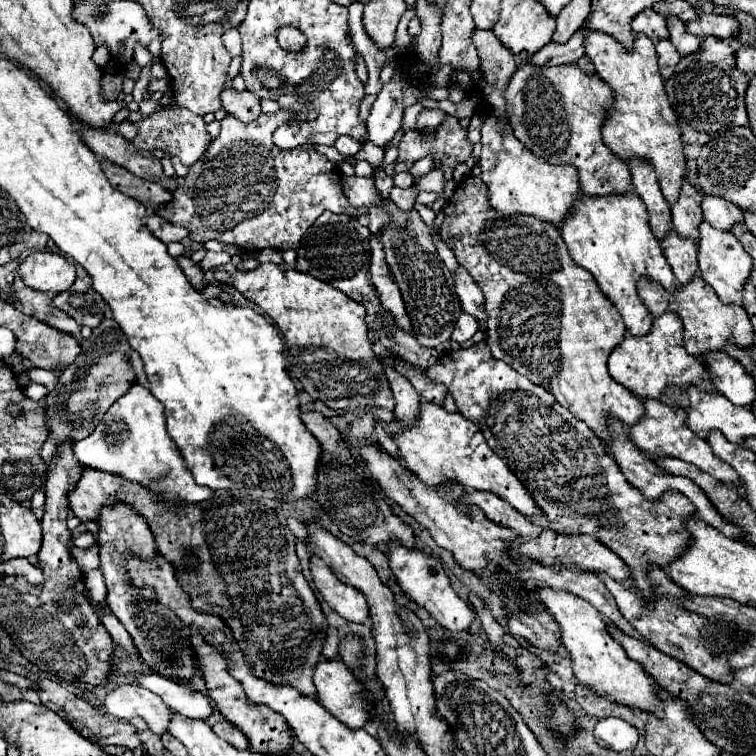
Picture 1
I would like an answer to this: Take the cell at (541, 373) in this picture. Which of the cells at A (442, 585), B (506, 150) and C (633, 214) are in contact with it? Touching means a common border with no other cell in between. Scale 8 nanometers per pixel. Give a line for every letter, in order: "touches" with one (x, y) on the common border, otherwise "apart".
A: apart
B: touches (513, 215)
C: touches (594, 280)

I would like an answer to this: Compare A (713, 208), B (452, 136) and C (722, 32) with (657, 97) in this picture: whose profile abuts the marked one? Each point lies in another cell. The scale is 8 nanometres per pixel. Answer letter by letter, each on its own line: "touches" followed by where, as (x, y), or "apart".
A: apart
B: apart
C: apart

